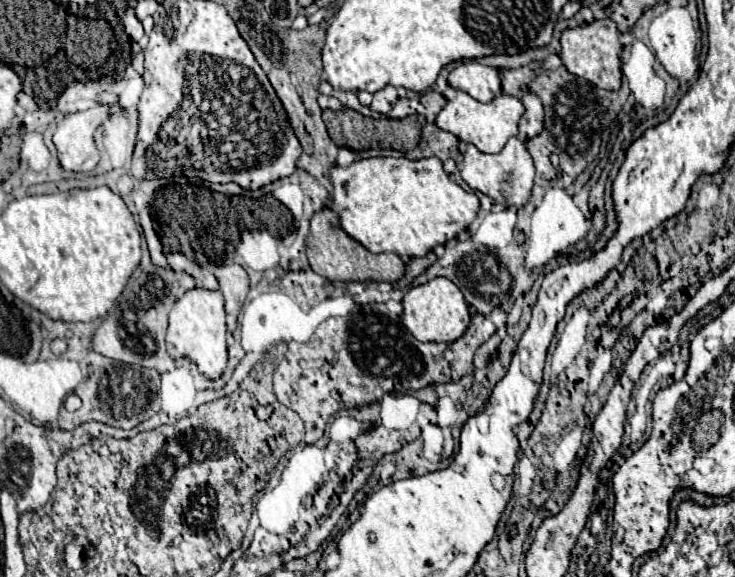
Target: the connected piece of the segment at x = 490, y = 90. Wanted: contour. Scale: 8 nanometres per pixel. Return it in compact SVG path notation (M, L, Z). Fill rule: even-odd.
M473 59L461 61L449 73L449 85L469 93L477 101L491 101L497 93L501 93L499 71L495 67L481 65Z

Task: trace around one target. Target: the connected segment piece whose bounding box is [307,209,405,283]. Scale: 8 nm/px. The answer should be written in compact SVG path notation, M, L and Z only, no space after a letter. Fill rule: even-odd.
M321 209L311 219L311 229L307 235L307 259L311 269L325 277L337 281L387 281L393 283L403 277L405 263L395 253L371 253L361 243L353 241L343 233L337 213L331 209Z

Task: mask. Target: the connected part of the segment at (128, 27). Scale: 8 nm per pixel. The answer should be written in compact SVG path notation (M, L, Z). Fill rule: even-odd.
M127 7L121 21L123 22L125 31L127 31L127 35L129 35L132 41L137 42L145 35L143 25L141 21L137 19L137 15L135 15L135 9Z

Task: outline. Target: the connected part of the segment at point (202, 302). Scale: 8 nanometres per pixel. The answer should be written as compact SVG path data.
M193 287L185 291L181 299L175 301L169 313L167 327L167 353L171 357L189 357L197 363L199 371L207 377L219 377L227 363L227 339L225 339L225 309L223 309L223 293Z

